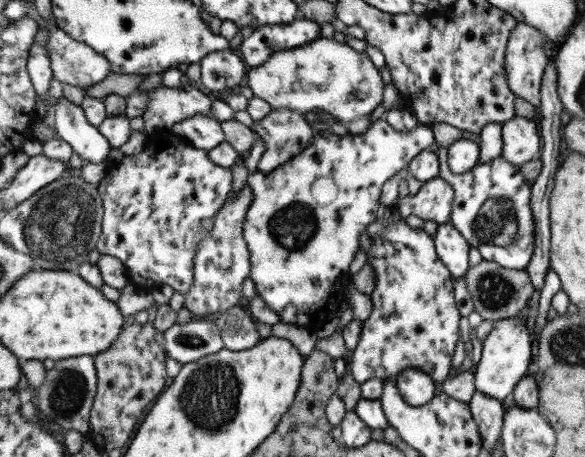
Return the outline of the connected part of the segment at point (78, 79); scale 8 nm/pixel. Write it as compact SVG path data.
M59 27L49 31L47 50L54 78L63 84L79 87L83 92L105 81L112 73L107 57Z

